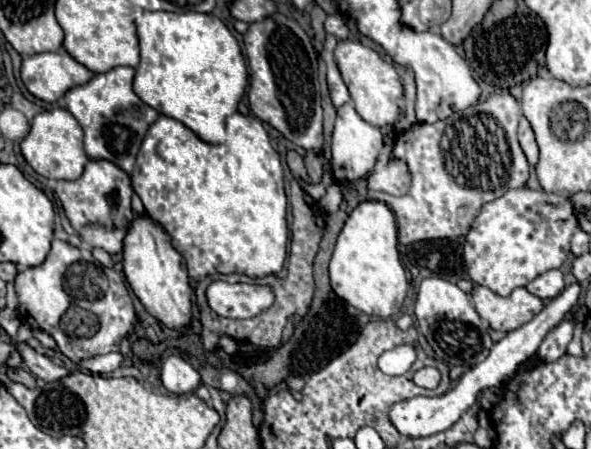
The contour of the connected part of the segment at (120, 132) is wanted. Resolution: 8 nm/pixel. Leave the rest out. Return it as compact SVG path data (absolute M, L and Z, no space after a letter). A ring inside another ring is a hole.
M114 67L106 73L94 75L88 83L72 87L64 99L68 111L76 117L84 131L84 149L90 159L110 159L118 163L126 173L132 173L138 147L144 139L146 127L154 123L158 113L142 103L132 91L134 69L132 67ZM116 107L126 107L126 117L116 115Z

